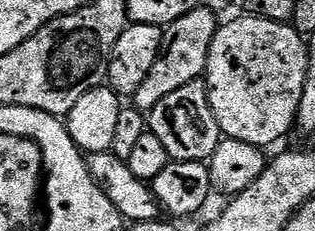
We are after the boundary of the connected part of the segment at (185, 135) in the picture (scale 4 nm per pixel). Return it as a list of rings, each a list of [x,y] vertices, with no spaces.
[[[198,79],[187,83],[187,87],[179,87],[175,95],[167,95],[167,99],[151,111],[151,131],[167,147],[173,161],[208,162],[223,140],[221,122],[209,102],[208,84]]]

